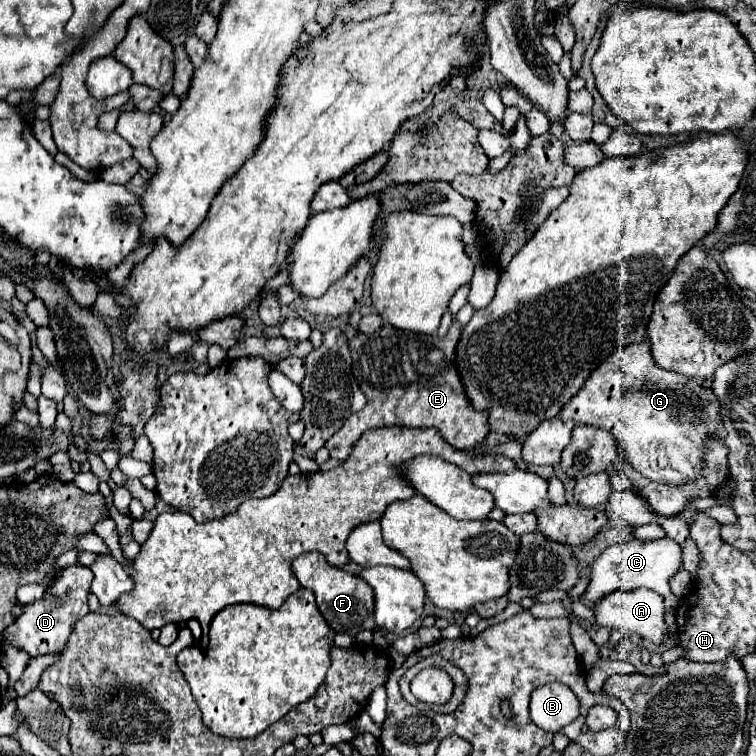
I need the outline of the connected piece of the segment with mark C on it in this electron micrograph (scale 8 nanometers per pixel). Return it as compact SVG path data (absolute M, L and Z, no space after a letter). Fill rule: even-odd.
M665 536L659 540L629 540L625 544L617 544L601 552L601 556L591 566L591 582L583 596L583 602L591 608L597 598L613 592L613 590L635 590L635 588L651 588L665 596L665 609L673 612L681 598L676 597L670 589L669 580L683 568L683 546Z

